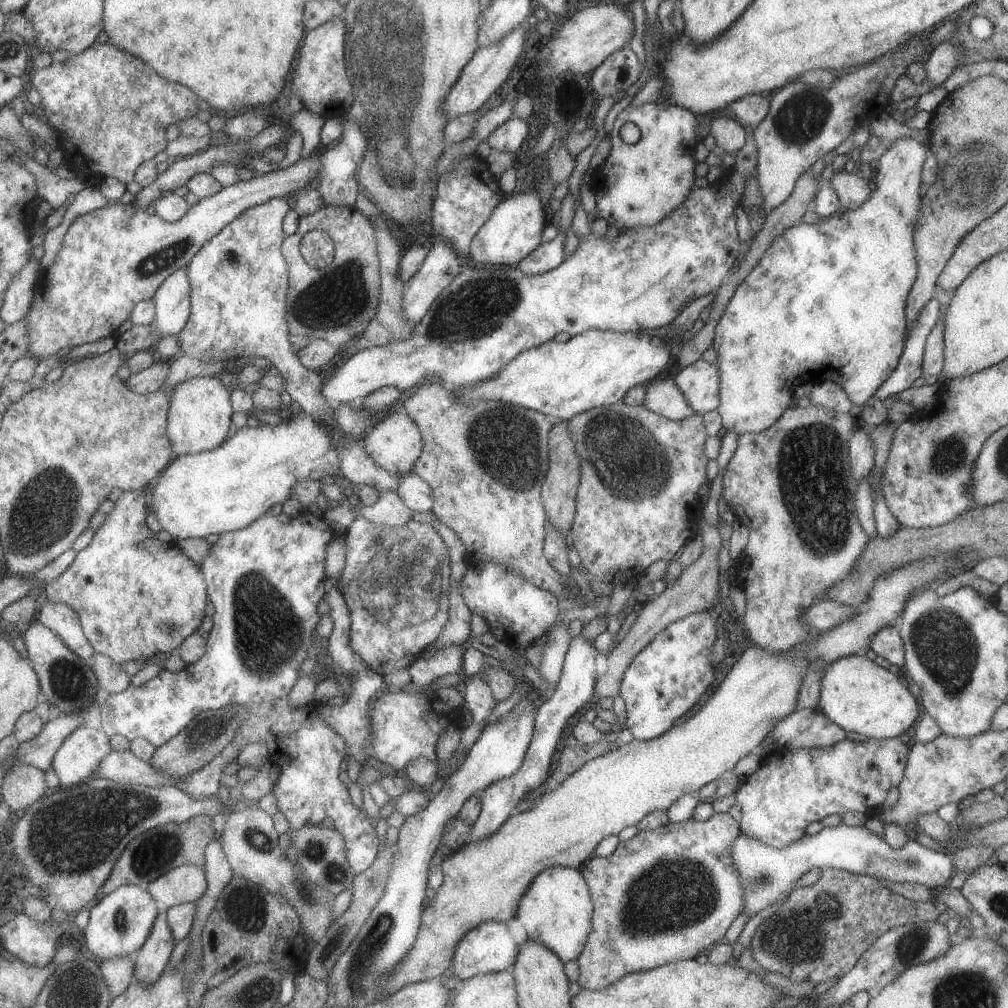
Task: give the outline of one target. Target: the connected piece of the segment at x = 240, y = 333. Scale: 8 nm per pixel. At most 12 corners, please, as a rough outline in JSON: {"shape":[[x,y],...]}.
{"shape":[[286,197],[250,208],[188,264],[178,355],[261,356],[335,436],[341,475],[397,492],[341,432],[290,339]]}

